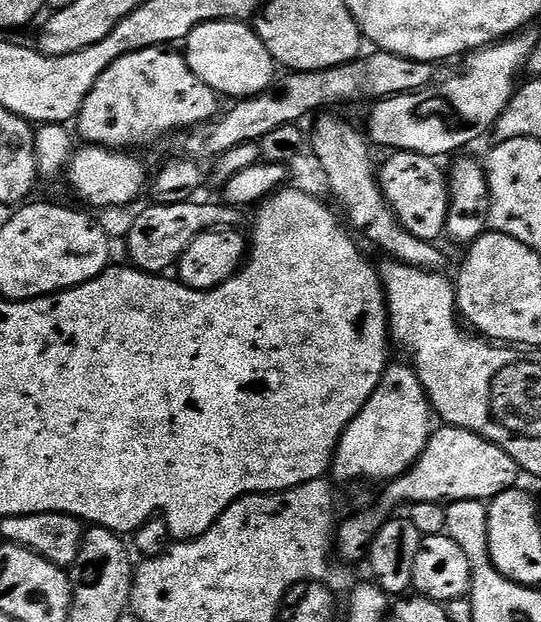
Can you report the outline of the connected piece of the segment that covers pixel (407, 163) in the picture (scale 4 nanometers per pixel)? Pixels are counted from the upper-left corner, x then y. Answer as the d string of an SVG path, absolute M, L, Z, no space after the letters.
M393 151L389 156L392 157L384 165L379 165L378 179L380 188L392 207L392 213L399 218L406 230L410 230L410 234L414 234L414 238L439 241L439 236L445 235L444 227L448 217L448 181L445 169L443 172L433 157L417 152Z

